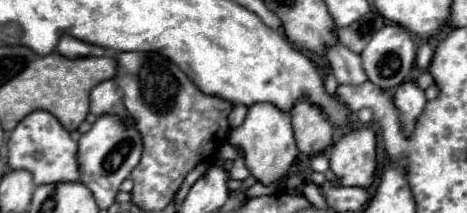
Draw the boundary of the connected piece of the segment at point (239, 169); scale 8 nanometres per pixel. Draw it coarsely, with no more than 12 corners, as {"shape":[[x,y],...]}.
{"shape":[[235,146],[241,156],[233,160],[231,178],[245,180],[251,172],[245,166],[243,150]]}

